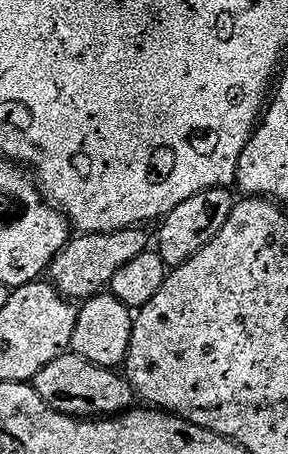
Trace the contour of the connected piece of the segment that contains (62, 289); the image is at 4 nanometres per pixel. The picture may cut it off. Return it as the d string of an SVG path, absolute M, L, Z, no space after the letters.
M132 228L118 230L108 234L85 234L80 233L72 237L60 254L51 262L49 267L49 281L64 298L72 300L86 300L95 295L104 293L105 288L110 287L113 276L129 260L141 256L149 248L146 229Z

